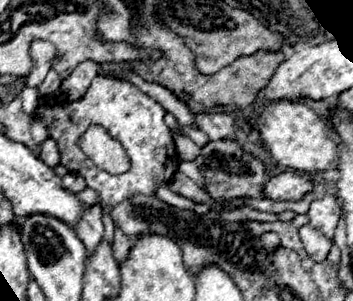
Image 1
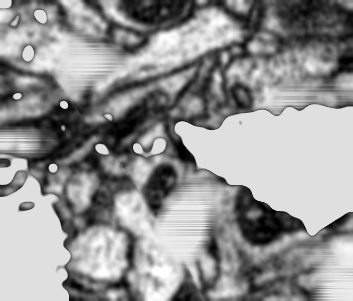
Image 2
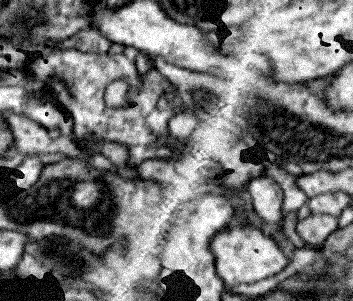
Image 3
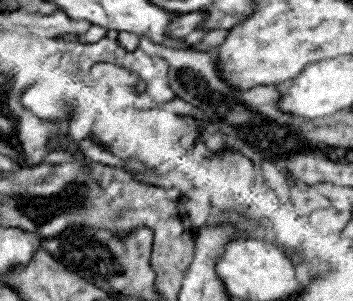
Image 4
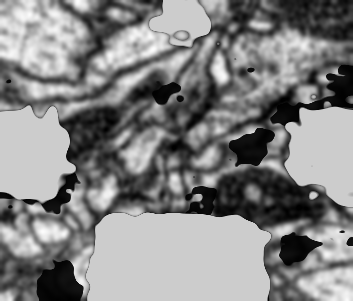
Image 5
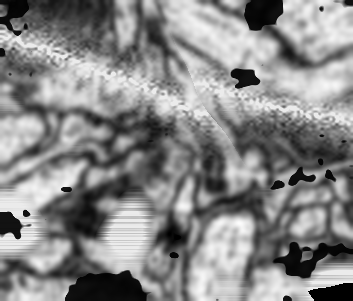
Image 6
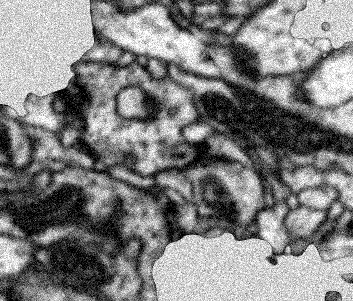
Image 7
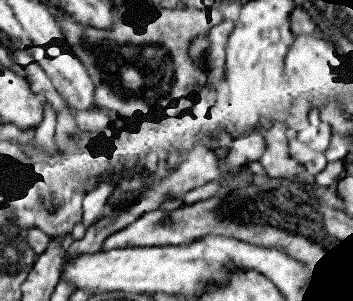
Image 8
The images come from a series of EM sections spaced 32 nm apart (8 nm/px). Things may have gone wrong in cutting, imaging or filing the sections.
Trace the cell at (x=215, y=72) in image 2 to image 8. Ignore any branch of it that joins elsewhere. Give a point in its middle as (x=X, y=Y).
(x=94, y=208)

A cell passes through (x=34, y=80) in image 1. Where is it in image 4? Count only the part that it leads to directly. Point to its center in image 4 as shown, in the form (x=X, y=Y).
(x=47, y=101)

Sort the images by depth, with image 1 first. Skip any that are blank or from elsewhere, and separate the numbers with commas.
1, 4, 7, 3, 2, 5, 8, 6

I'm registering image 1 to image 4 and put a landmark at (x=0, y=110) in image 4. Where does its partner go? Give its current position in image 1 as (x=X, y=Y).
(x=28, y=14)

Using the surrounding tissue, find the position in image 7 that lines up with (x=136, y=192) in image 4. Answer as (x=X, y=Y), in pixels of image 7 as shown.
(x=126, y=202)

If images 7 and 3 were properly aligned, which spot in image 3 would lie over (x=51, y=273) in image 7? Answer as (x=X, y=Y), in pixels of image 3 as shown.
(x=38, y=265)

